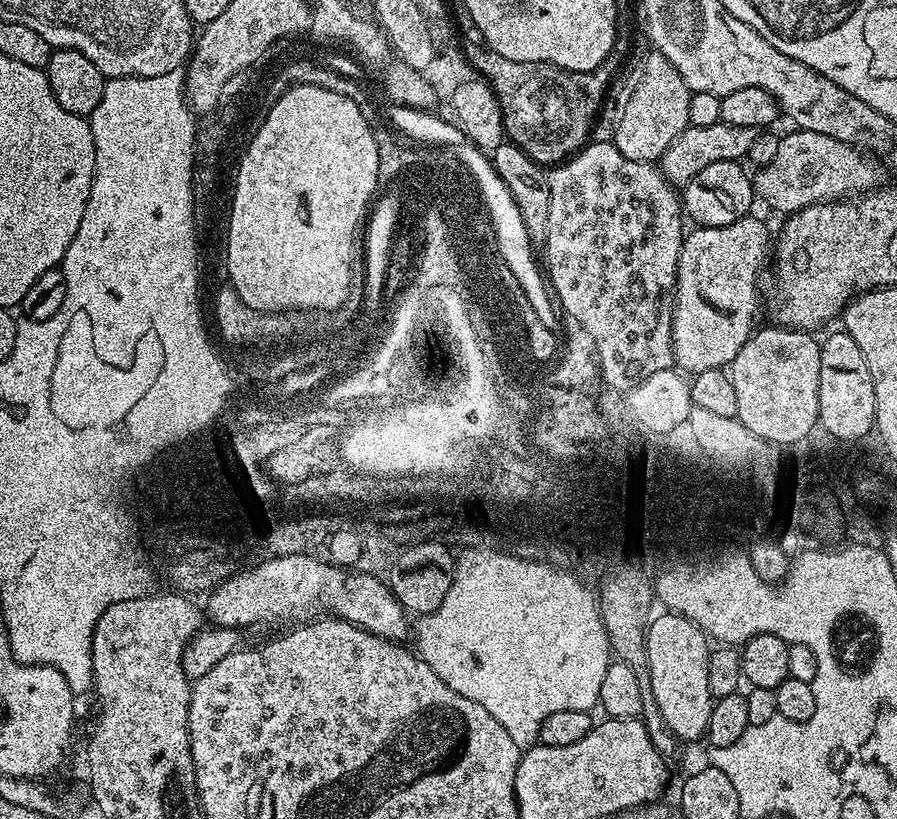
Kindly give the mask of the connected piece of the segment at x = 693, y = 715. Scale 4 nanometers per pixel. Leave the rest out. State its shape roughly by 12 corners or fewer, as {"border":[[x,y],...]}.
{"border":[[657,615],[646,638],[654,702],[677,741],[701,739],[714,703],[710,640]]}

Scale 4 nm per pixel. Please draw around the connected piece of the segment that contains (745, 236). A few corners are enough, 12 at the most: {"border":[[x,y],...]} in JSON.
{"border":[[767,226],[685,235],[672,358],[727,369],[757,327]]}

